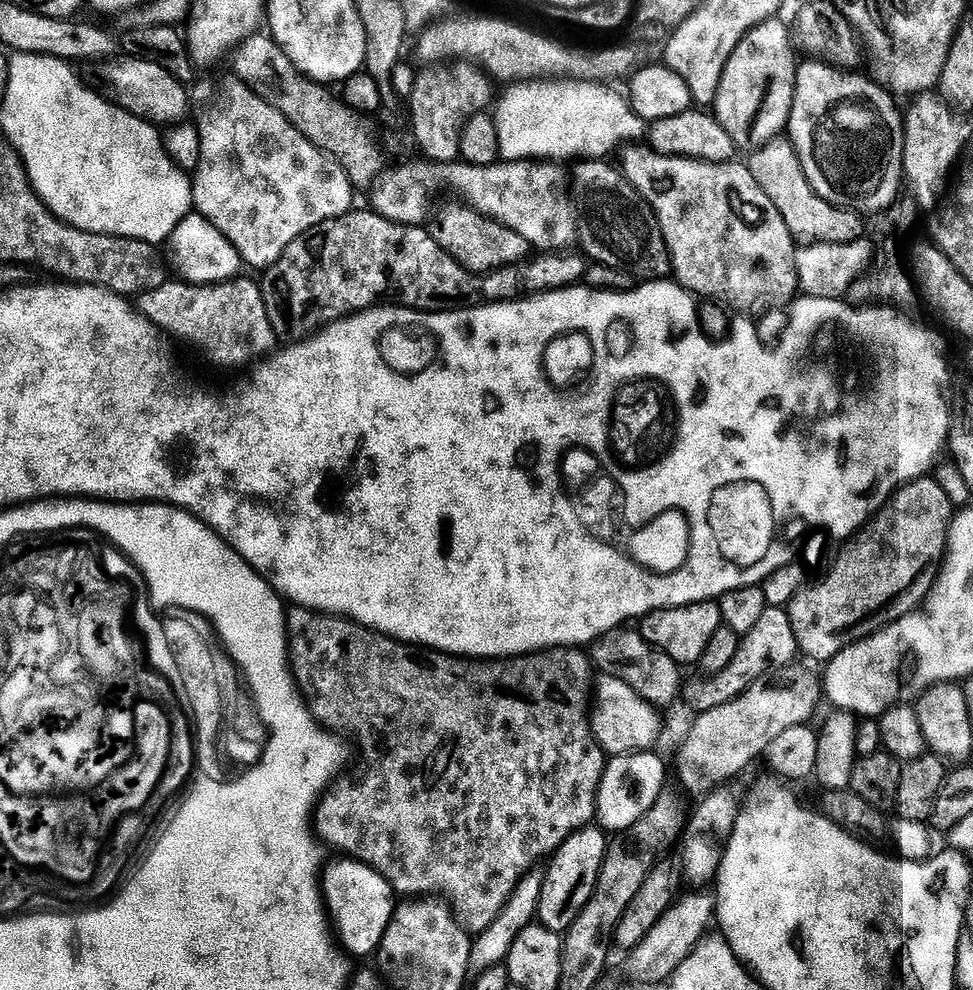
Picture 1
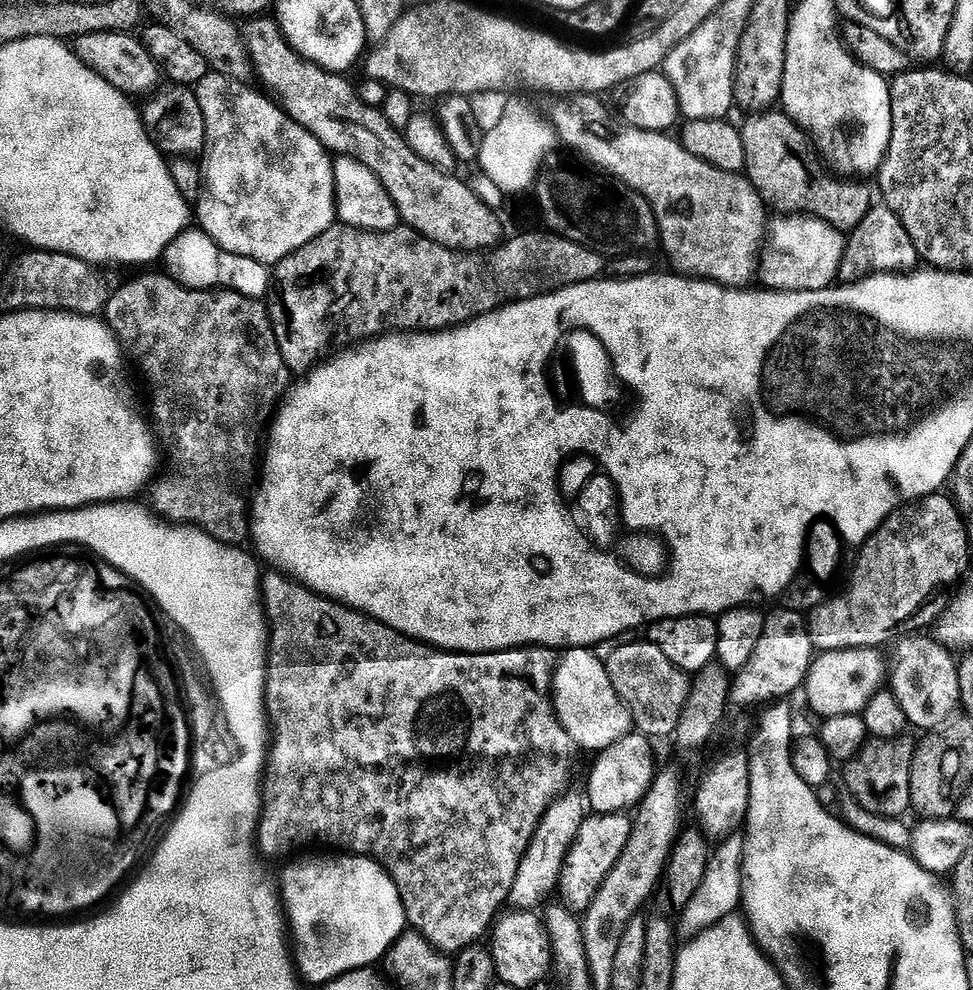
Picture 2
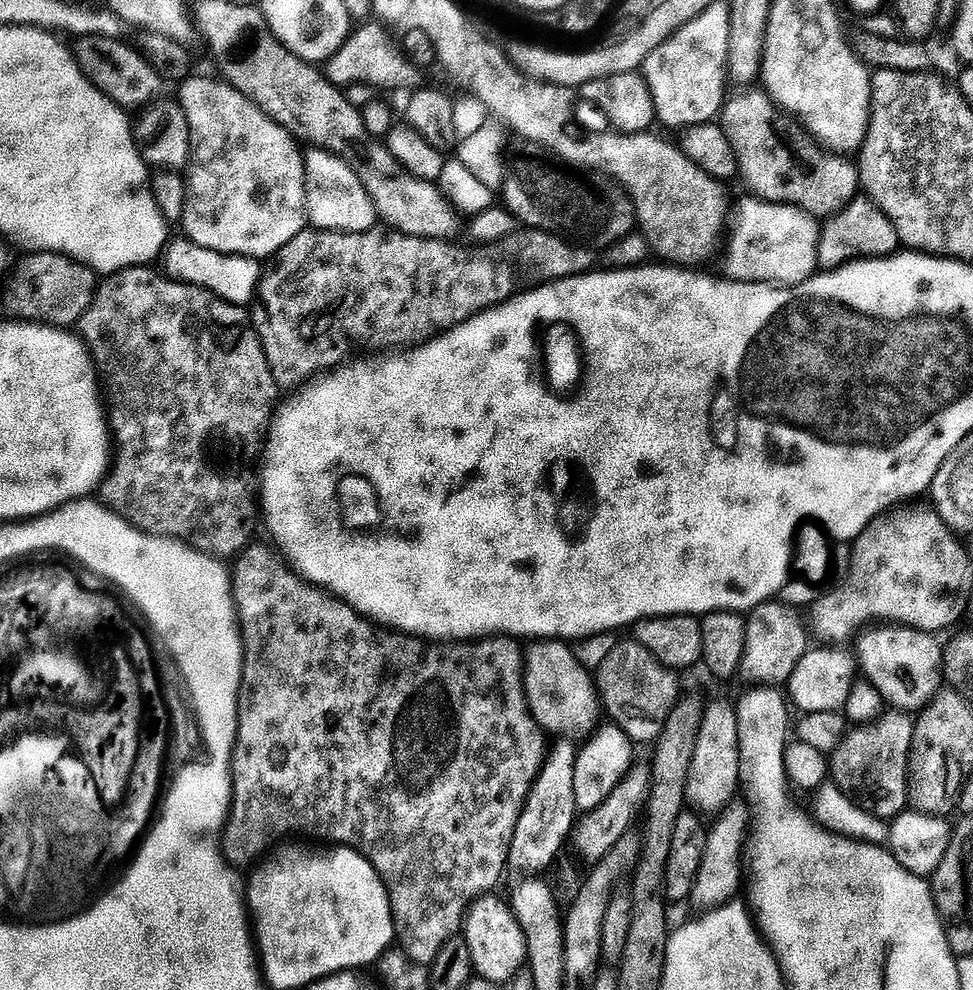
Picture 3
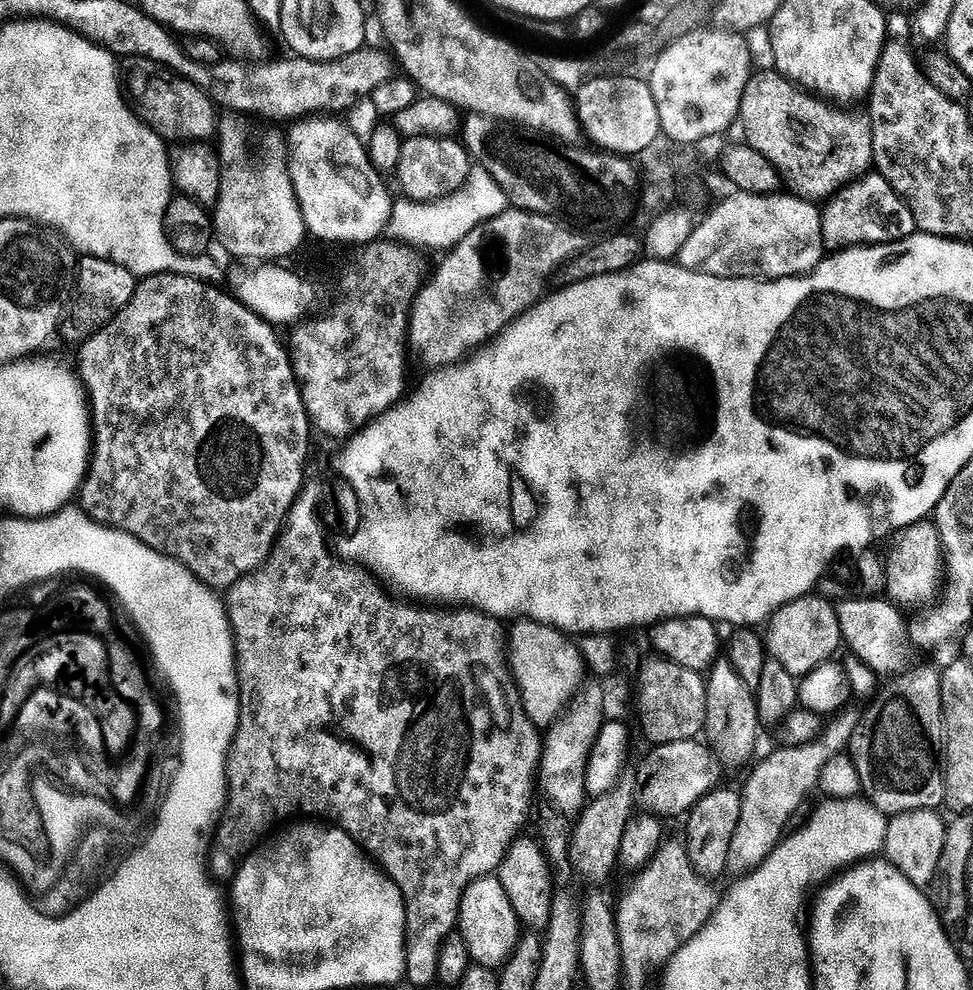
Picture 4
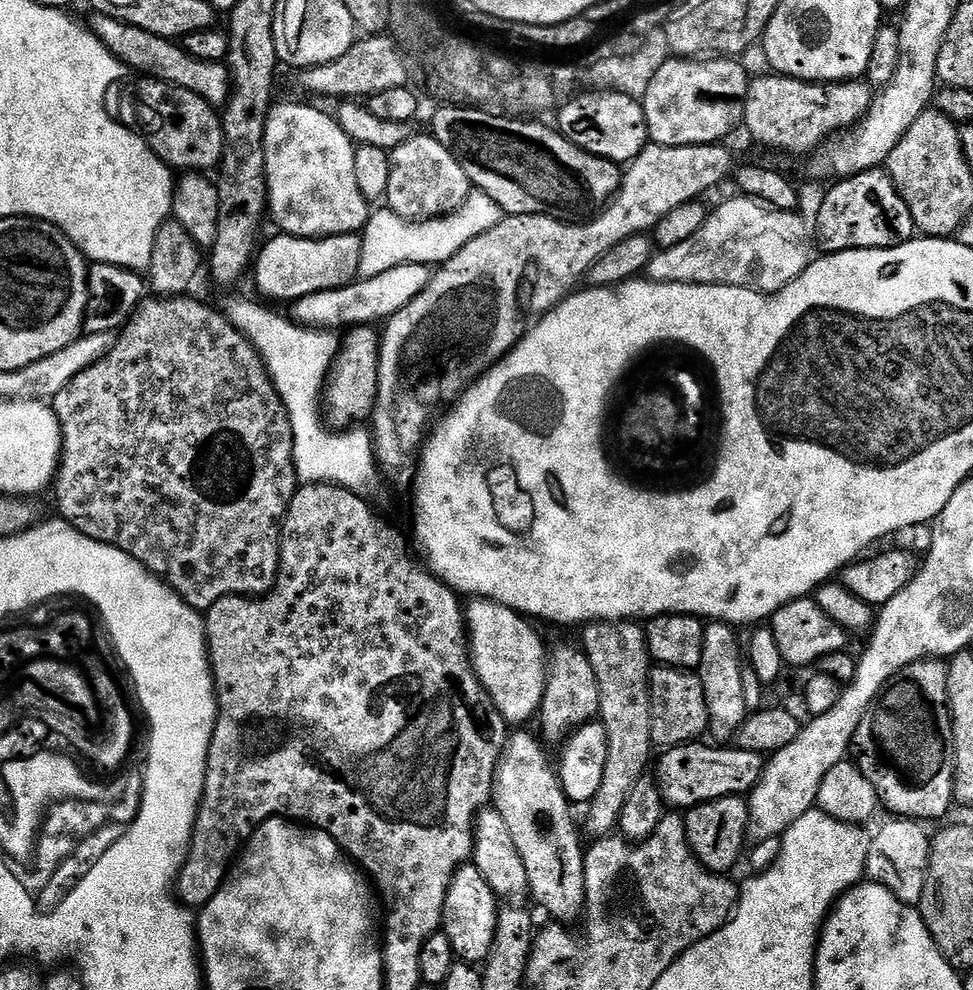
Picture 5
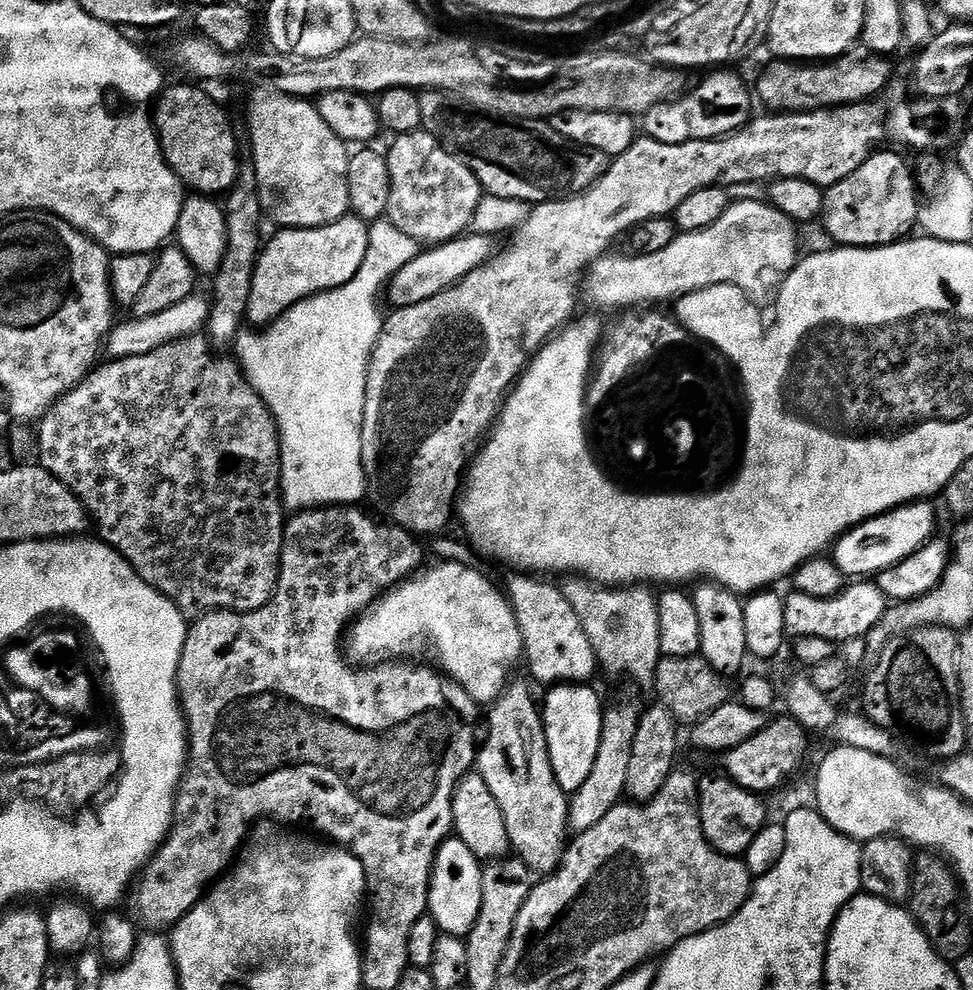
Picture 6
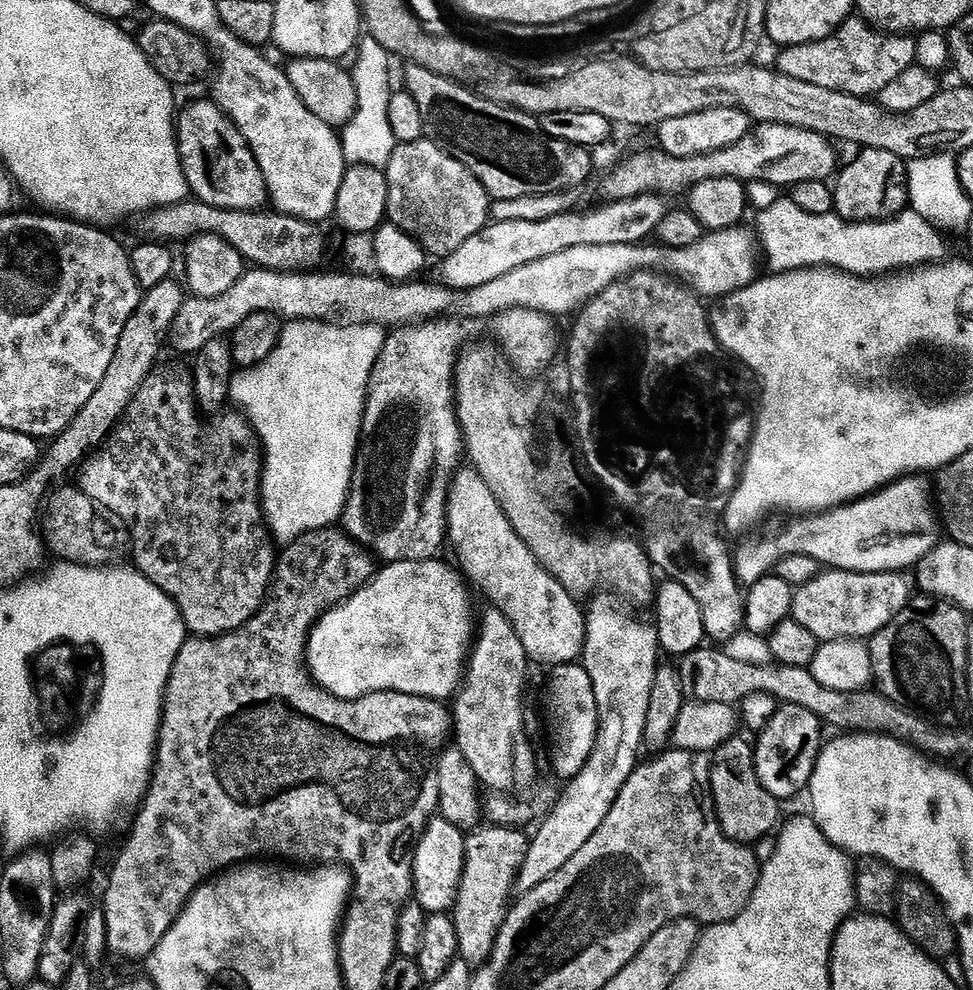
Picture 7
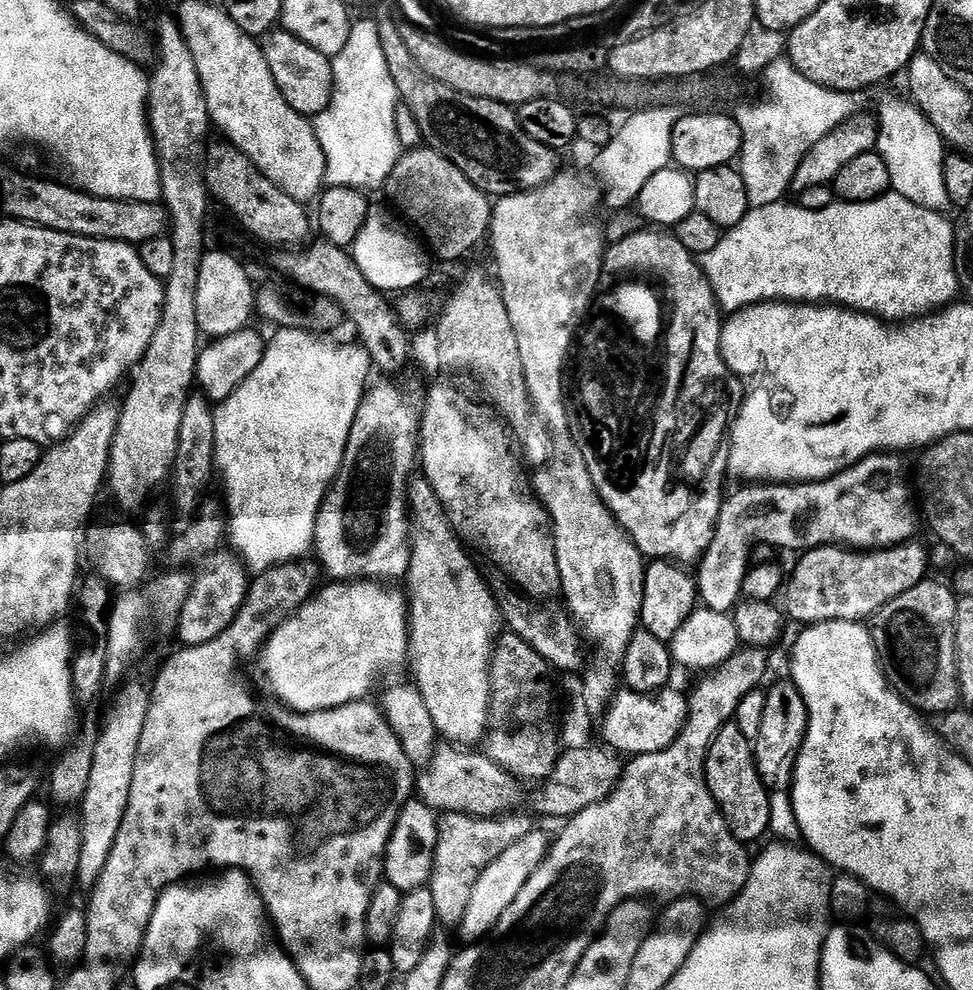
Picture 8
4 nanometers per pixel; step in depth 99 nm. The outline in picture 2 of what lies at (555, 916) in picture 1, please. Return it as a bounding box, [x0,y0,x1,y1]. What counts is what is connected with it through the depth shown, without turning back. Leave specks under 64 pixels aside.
[559,813,632,913]

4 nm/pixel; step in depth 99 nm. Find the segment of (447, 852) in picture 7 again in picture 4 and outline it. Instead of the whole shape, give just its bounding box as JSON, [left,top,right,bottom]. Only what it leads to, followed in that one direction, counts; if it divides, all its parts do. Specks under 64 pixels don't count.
[458,875,522,969]

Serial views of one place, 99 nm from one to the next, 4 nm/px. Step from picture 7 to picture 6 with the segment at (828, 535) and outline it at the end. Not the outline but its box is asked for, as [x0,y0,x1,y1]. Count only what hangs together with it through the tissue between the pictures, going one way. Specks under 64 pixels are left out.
[834,502,936,578]

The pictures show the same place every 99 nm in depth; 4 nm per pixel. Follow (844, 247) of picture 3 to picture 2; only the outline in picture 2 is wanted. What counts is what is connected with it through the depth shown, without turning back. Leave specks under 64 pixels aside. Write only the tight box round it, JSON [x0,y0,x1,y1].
[838,206,920,285]

